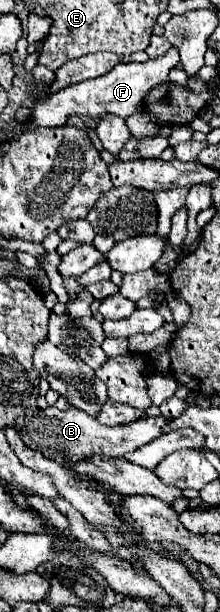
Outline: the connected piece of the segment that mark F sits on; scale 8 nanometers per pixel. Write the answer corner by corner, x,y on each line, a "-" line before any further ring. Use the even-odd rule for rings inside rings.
172,47
164,57
158,59
148,59
144,63
120,63
116,65
112,71
108,71
106,75
98,77
98,79
88,79
82,83
76,83
72,87
66,87
58,93
54,93
50,99
40,101
34,105
34,117
28,129
36,129
36,127
60,127
66,123
68,115
92,115
92,117
100,117
104,113
114,113
122,119
126,119
128,115
132,115
134,111
138,111
146,99
146,95
150,93
150,89
154,89
156,85
166,83
168,79
168,71
180,61
178,57
178,49

